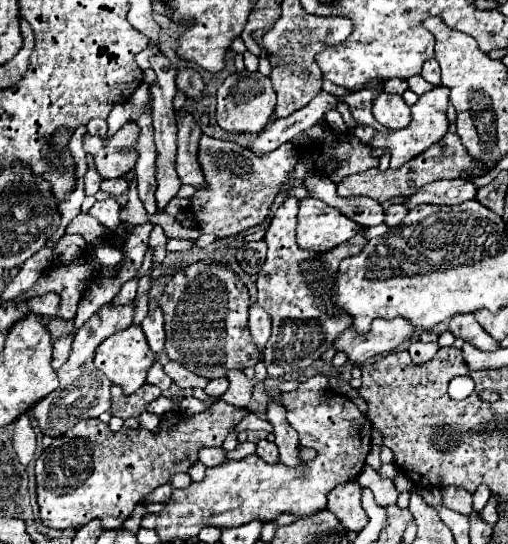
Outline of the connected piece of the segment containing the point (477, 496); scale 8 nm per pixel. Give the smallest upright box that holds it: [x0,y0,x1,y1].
[474,485,490,511]

